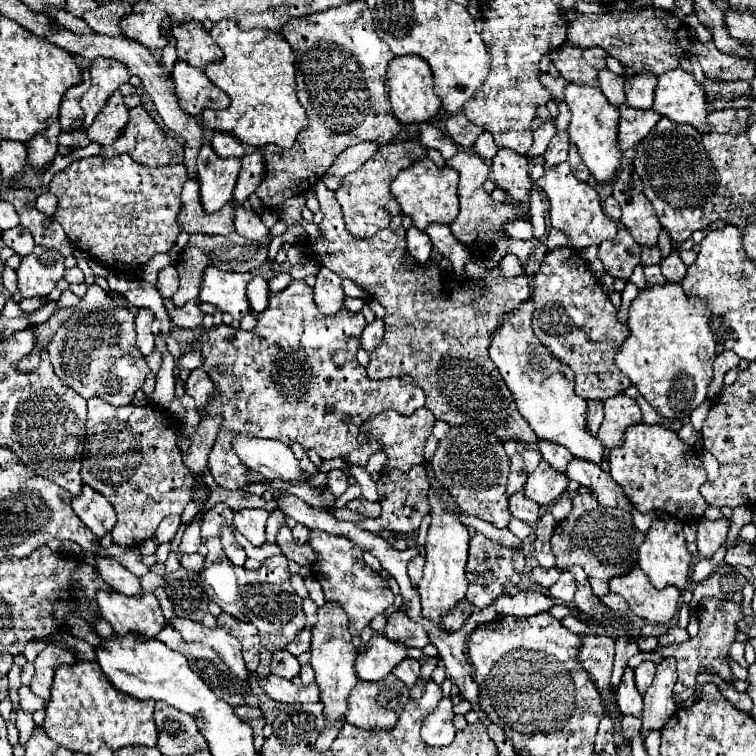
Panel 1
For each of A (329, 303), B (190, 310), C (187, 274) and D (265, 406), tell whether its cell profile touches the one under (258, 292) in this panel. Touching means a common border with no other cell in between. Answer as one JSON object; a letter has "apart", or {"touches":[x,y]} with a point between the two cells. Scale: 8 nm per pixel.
{"A":"apart","B":"apart","C":"apart","D":{"touches":[266,304]}}

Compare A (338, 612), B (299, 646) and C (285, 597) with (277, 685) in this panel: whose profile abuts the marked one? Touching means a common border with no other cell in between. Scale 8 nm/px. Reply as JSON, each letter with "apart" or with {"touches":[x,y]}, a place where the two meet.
{"A":{"touches":[319,690]},"B":"apart","C":{"touches":[260,677]}}

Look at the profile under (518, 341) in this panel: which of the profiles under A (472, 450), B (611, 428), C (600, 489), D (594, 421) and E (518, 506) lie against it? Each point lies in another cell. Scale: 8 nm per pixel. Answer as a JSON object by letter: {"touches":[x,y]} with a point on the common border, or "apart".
{"A":"apart","B":{"touches":[602,444]},"C":{"touches":[585,459]},"D":{"touches":[586,423]},"E":"apart"}

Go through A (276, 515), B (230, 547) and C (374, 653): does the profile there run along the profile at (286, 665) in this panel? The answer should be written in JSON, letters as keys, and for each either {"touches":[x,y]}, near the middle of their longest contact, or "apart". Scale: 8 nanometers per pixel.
{"A":"apart","B":"apart","C":"apart"}

